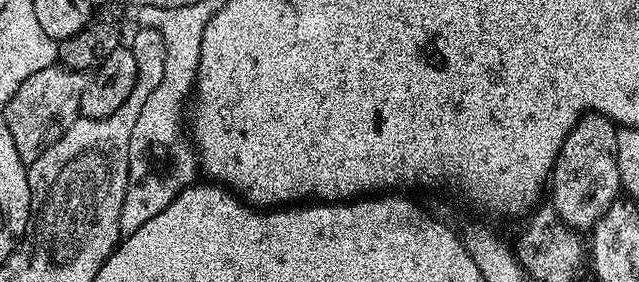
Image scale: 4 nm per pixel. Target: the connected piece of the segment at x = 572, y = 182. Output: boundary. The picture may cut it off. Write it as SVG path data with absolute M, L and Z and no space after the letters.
M583 115L560 146L560 155L552 167L550 191L552 206L562 222L577 233L591 232L595 223L621 194L618 173L618 127L605 115Z

